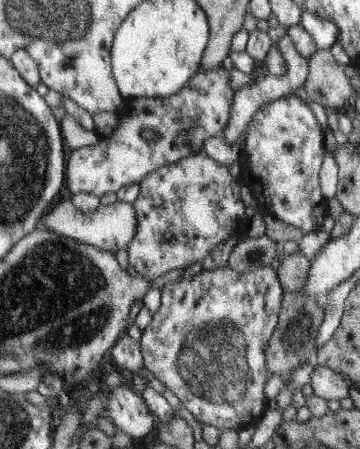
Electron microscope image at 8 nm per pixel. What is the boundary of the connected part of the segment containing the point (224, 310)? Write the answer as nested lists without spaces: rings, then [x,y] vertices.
[[[264,265],[239,272],[230,267],[204,270],[190,279],[180,277],[164,285],[161,305],[152,322],[141,331],[144,366],[176,395],[198,422],[218,428],[241,431],[255,424],[266,411],[264,386],[270,378],[265,349],[278,323],[285,291],[278,279],[276,266]]]

